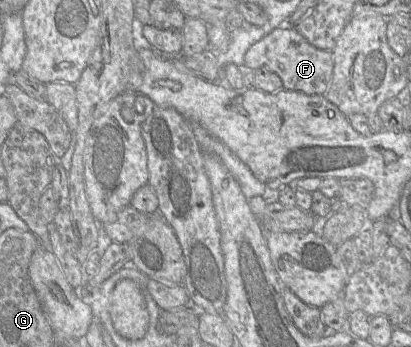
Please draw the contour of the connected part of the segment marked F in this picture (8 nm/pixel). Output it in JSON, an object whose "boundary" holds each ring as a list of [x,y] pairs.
{"boundary":[[[293,26],[275,28],[245,53],[244,68],[256,70],[266,67],[282,80],[283,89],[302,92],[306,95],[324,95],[330,85],[333,73],[331,51],[320,50],[311,45]]]}

